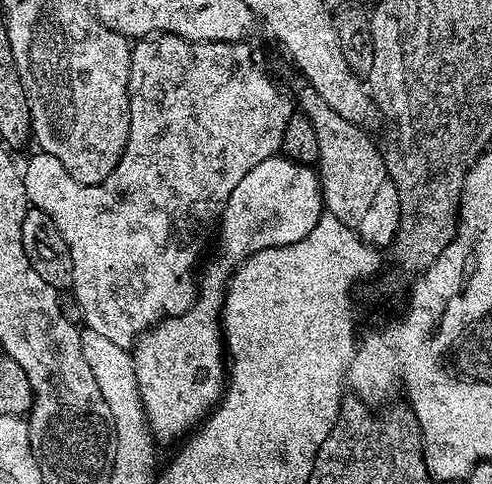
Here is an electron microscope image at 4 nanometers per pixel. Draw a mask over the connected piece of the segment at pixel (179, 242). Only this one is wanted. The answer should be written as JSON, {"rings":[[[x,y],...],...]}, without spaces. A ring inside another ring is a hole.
{"rings":[[[165,33],[138,39],[131,48],[131,131],[125,152],[110,176],[98,186],[86,186],[69,176],[65,164],[61,164],[57,156],[42,152],[35,152],[28,160],[27,166],[22,167],[28,203],[41,208],[41,212],[45,212],[45,216],[49,216],[53,224],[57,224],[65,244],[69,244],[69,256],[73,260],[73,284],[69,290],[70,293],[75,293],[75,302],[83,313],[82,325],[101,336],[106,336],[113,344],[124,348],[134,347],[135,339],[146,330],[150,330],[164,316],[184,314],[191,308],[197,297],[197,278],[191,273],[194,272],[195,265],[196,270],[200,265],[199,253],[206,248],[207,237],[210,234],[212,237],[219,219],[222,218],[229,196],[233,196],[233,188],[237,188],[237,183],[251,169],[257,168],[261,160],[276,157],[280,153],[285,124],[289,124],[293,113],[293,102],[283,95],[282,88],[267,75],[266,68],[255,59],[255,54],[249,47],[247,42],[186,42],[183,38]]]}

